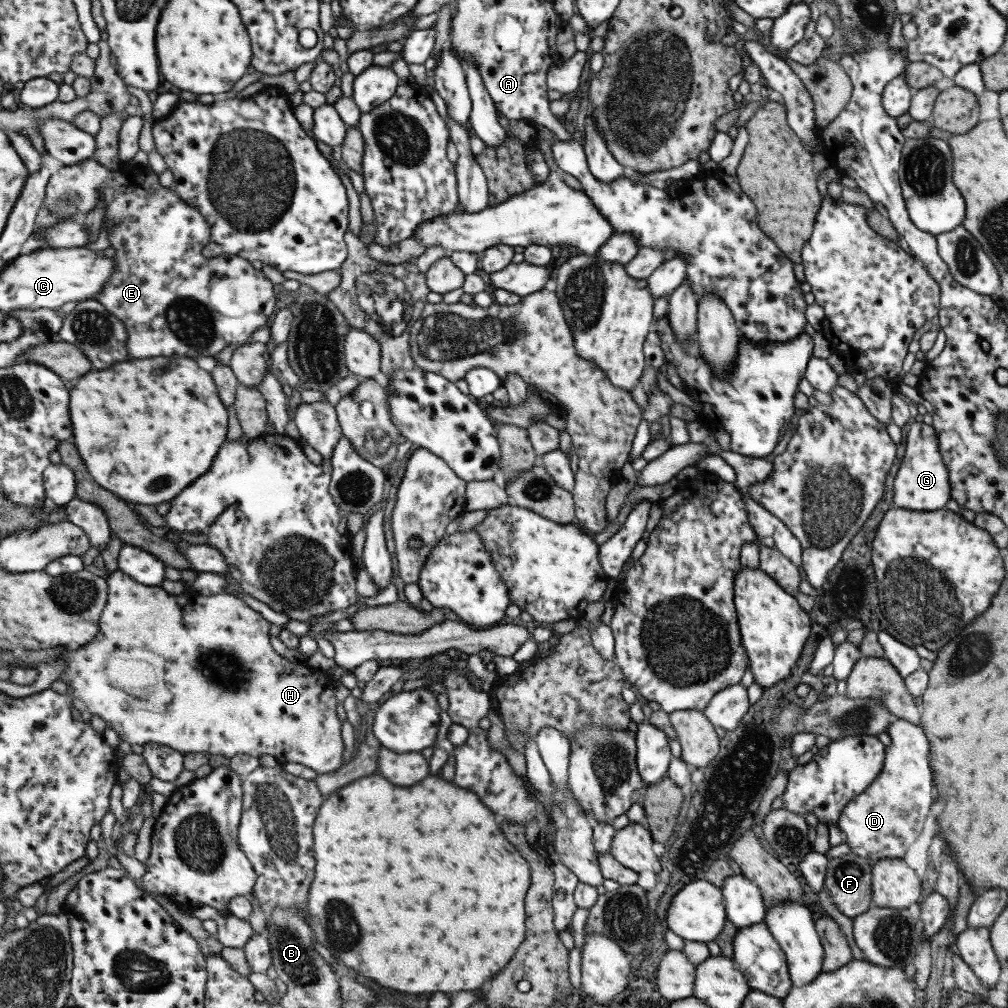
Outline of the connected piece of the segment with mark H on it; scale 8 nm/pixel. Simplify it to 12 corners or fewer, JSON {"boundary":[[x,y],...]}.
{"boundary":[[108,575],[71,700],[127,744],[343,762],[335,680],[230,594]]}

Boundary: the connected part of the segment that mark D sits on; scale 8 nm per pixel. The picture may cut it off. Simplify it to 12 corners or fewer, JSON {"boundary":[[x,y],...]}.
{"boundary":[[896,718],[879,774],[836,822],[851,853],[902,859],[933,800],[928,740]]}

